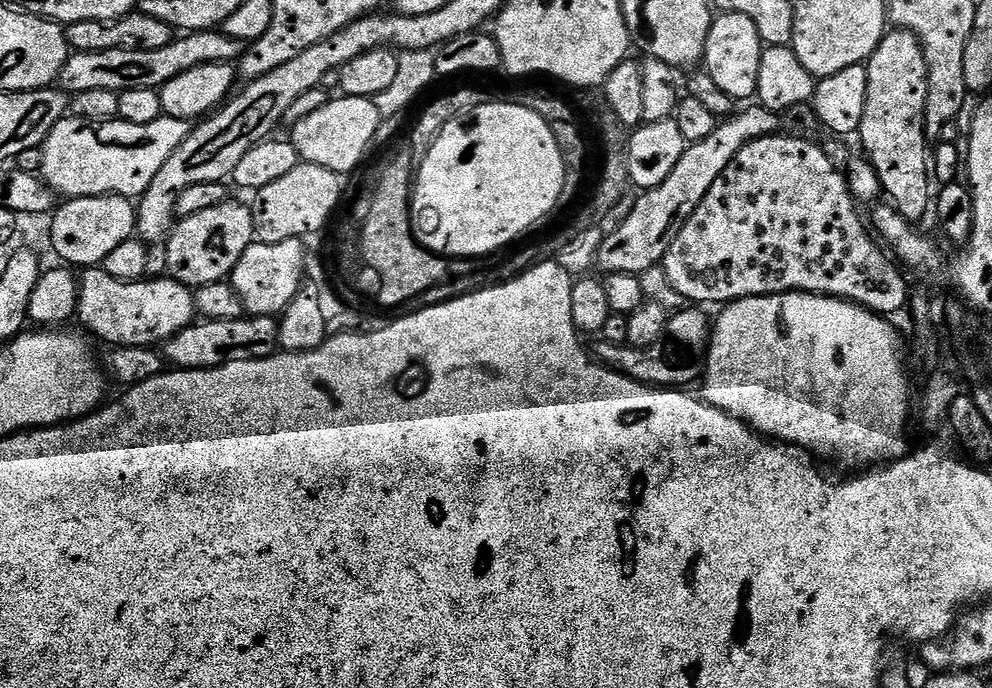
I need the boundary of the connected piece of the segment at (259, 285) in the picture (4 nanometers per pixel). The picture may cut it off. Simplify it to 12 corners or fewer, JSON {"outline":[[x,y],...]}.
{"outline":[[303,239],[253,242],[230,283],[248,316],[275,317],[306,278]]}

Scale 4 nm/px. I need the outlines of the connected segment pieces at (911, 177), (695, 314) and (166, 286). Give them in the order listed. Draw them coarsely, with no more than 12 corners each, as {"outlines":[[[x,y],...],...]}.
{"outlines":[[[885,31],[866,61],[858,133],[902,218],[930,212],[928,71]],[[669,315],[648,344],[596,340],[596,363],[640,384],[699,381],[710,316]],[[83,269],[76,316],[111,346],[168,339],[198,313],[177,280]]]}

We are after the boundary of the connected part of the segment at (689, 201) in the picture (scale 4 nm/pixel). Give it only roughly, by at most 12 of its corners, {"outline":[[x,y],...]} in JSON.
{"outline":[[759,106],[688,144],[603,237],[601,273],[663,261],[677,227],[751,140],[781,131]]}

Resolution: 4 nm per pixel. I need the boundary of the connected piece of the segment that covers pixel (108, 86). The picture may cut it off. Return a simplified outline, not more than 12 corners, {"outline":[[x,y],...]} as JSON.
{"outline":[[222,30],[177,35],[162,50],[72,52],[59,87],[161,89],[246,46]]}

